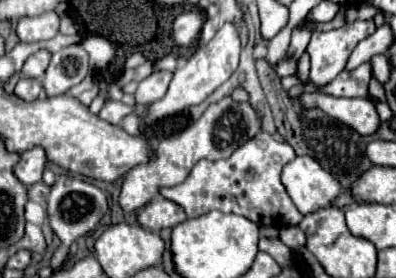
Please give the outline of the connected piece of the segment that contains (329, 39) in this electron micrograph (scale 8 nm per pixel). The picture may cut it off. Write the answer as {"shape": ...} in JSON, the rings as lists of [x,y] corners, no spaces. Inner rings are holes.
{"shape":[[[372,19],[346,23],[340,29],[328,33],[314,31],[308,43],[308,53],[312,61],[310,81],[316,85],[330,83],[346,67],[352,49],[374,31],[376,25]]]}

